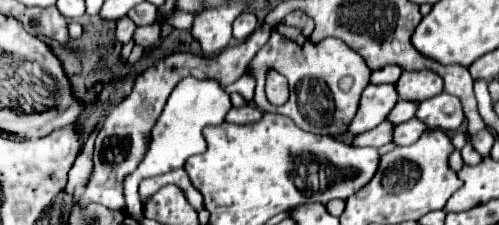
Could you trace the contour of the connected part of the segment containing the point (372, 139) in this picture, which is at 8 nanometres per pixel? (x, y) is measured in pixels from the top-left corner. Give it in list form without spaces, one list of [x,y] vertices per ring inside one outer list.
[[[384,121],[376,129],[370,129],[370,131],[364,131],[360,135],[356,135],[352,145],[356,145],[356,147],[380,147],[380,145],[386,145],[386,143],[392,141],[392,129],[394,129],[394,125]]]

